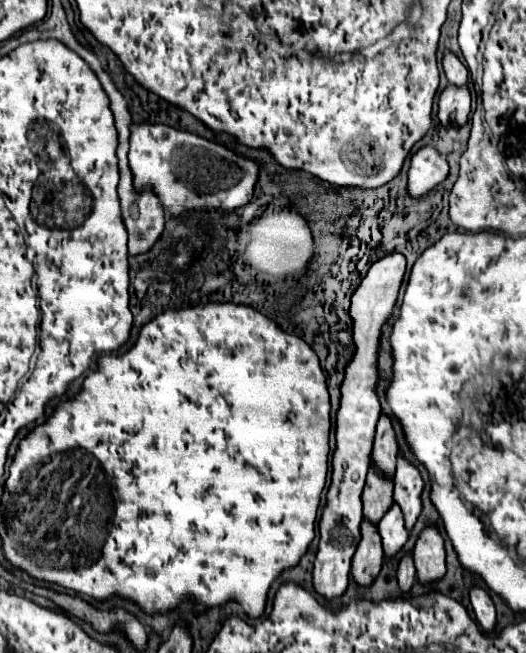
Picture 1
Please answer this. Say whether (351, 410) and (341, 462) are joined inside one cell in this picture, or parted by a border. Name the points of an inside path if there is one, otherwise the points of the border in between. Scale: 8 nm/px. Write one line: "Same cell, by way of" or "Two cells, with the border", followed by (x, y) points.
Same cell, by way of (342, 436)

